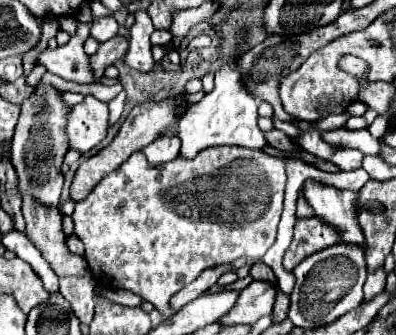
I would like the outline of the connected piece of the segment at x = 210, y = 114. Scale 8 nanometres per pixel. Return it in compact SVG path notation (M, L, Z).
M240 28L236 42L232 46L232 56L216 70L216 86L200 102L196 102L178 122L178 136L182 140L180 154L184 158L194 158L204 148L220 145L244 146L252 150L264 150L270 144L266 142L264 132L258 128L258 106L256 98L248 94L246 86L240 84L240 58L248 42L248 30Z

